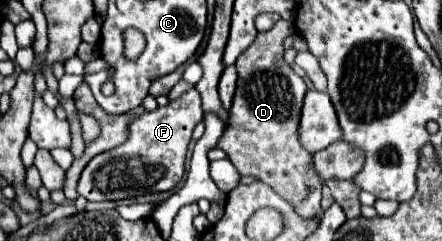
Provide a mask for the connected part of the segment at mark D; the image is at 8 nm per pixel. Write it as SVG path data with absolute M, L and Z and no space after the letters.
M279 20L271 30L259 32L253 44L237 58L237 90L217 148L227 154L241 176L253 176L269 184L301 218L309 220L321 212L321 180L313 172L311 154L303 152L297 140L297 120L307 86L283 60L283 40L289 34L293 34L293 24Z

